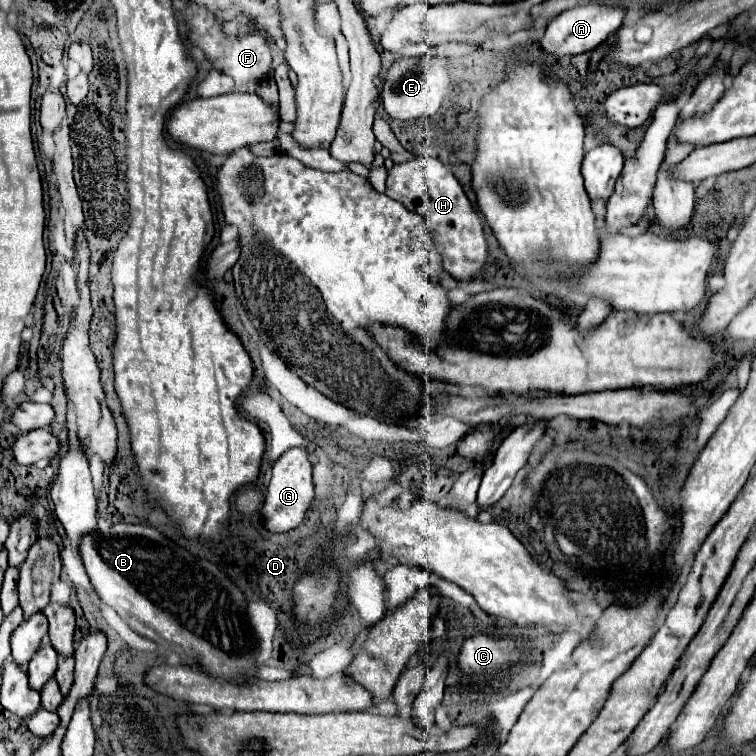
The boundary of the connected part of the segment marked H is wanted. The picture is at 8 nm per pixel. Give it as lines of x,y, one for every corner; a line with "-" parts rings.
415,156
409,162
393,164
387,172
387,190
391,200
401,202
407,210
419,212
435,236
435,248
443,258
443,268
457,280
473,278
487,260
487,242
479,214
467,200
451,168
435,156

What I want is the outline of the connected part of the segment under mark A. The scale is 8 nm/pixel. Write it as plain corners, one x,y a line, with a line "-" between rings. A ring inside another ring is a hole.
589,2
583,6
569,8
561,12
555,20
549,22
547,32
541,40
543,50
555,54
555,56
565,56
565,54
583,54
587,50
597,48
601,42
607,40
609,34
621,28
621,22
625,18
625,8
615,8
615,6
601,6
597,2

